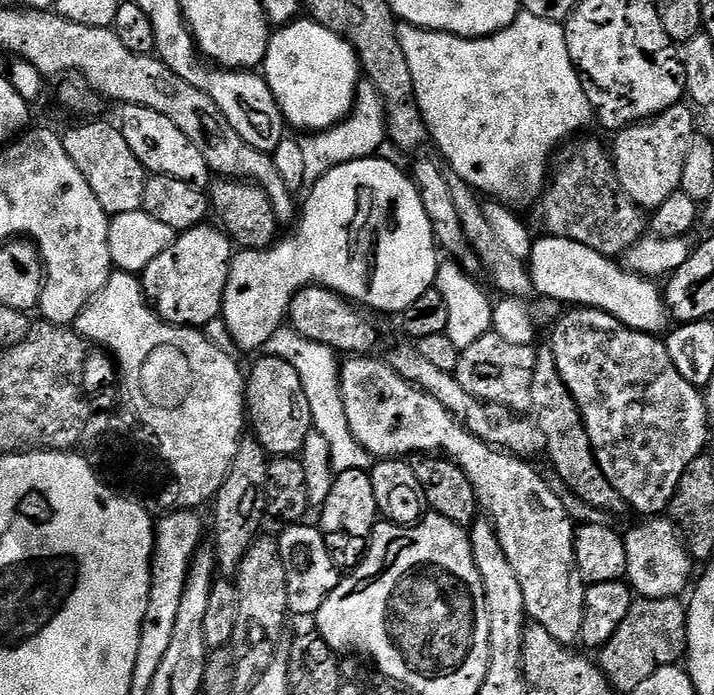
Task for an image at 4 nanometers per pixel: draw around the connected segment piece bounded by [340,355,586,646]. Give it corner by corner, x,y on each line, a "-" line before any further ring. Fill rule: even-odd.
371,355
354,356
343,361
340,369
340,389
342,390
342,402
346,410
346,422
350,426
350,434
354,434
354,438
358,443
364,447
370,455
374,458
408,458
411,457
411,452
415,454
439,454
441,457
454,461
459,468
464,471
466,478
470,478
470,482
476,491
476,499
479,507
486,511
487,519
492,521
496,527
498,534
498,542
502,542
502,550
506,550
506,558
510,562
510,566
514,566
514,574
518,574
518,582
522,585
522,595
526,598
526,610
528,611
528,618
531,623
541,624
546,626
546,630
550,630
550,634
563,644
572,646
575,645
582,634
582,618
584,617
584,589
586,587
584,580
580,577
580,571
576,565
574,558
574,538
572,533
574,531
573,520
567,516
567,512
562,502
559,500
558,494
550,490
547,479
542,475
539,476
534,469
531,468
527,459
511,455
501,449
493,448
492,445
482,442
474,434
470,434
470,430
466,430
454,418
454,414
450,414
450,410
446,410
446,406
442,406
442,402
438,402
438,398
434,398
430,394
426,394
415,384
406,382
393,370
391,364
385,362
383,359
372,360

